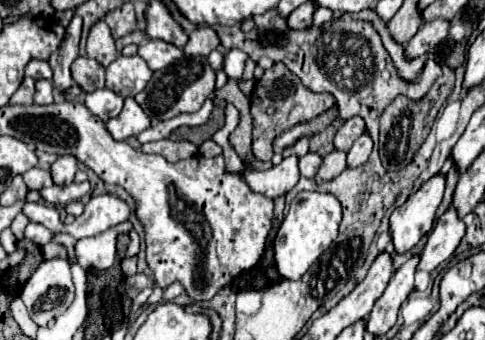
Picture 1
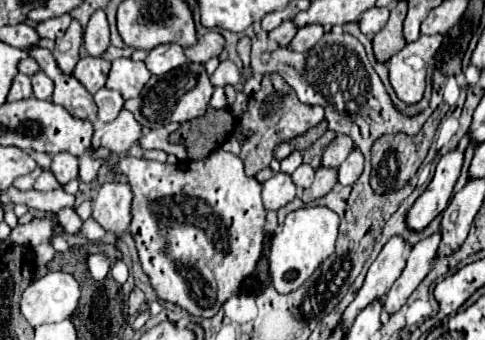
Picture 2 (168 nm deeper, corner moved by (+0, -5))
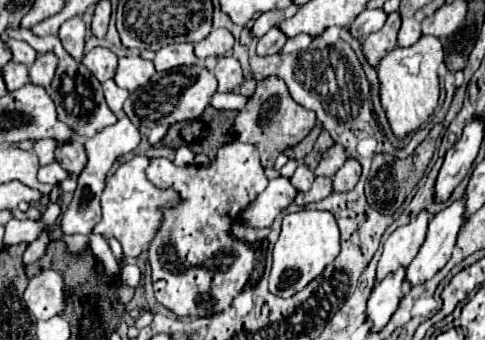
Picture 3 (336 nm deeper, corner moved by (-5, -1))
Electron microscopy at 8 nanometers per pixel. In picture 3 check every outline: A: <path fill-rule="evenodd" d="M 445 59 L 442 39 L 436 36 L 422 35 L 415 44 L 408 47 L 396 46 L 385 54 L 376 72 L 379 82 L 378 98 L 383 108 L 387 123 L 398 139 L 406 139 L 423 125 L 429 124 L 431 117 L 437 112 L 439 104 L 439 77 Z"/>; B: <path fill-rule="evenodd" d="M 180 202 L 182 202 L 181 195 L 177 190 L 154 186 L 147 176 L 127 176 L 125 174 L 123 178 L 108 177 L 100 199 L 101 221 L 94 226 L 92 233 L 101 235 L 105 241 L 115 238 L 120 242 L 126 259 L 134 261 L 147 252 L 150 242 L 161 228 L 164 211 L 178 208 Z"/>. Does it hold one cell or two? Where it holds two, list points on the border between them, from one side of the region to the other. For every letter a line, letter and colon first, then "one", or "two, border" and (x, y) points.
A: one
B: one

